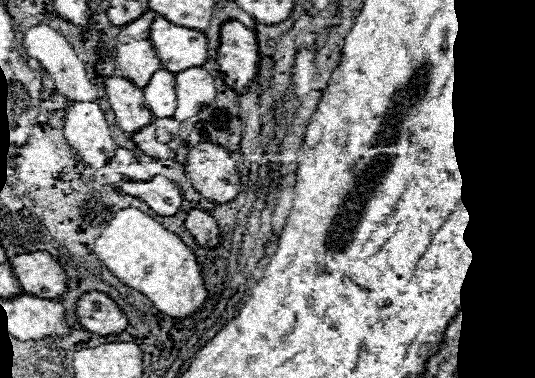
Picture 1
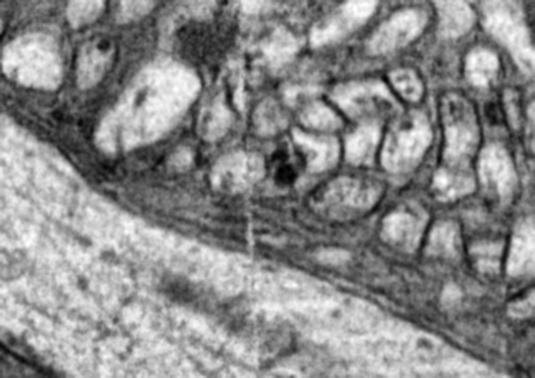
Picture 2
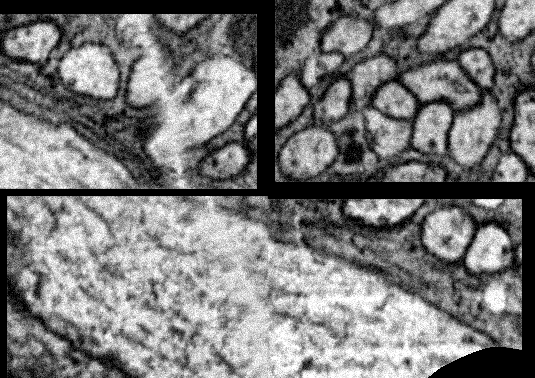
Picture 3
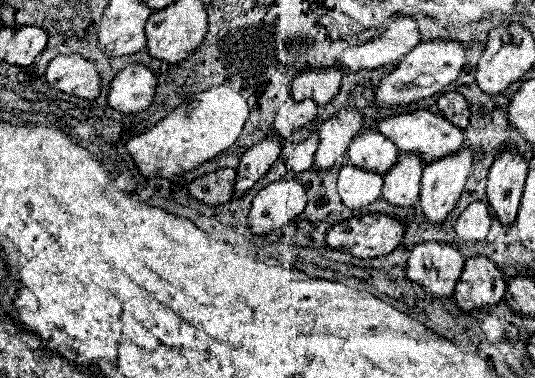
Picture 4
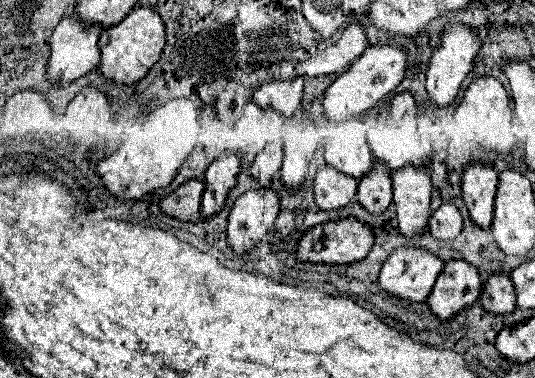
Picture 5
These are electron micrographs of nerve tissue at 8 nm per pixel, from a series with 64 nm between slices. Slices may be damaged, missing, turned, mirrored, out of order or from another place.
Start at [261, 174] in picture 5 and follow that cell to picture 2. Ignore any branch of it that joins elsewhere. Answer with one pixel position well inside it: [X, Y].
[269, 119]

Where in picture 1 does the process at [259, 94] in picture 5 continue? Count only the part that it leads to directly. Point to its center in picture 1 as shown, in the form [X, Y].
[87, 129]

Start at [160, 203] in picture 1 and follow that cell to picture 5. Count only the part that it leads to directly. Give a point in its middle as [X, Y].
[221, 176]

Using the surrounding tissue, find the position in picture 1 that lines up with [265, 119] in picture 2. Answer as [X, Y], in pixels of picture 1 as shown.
[169, 144]

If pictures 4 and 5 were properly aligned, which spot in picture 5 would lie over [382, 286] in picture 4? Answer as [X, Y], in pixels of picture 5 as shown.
[359, 288]

